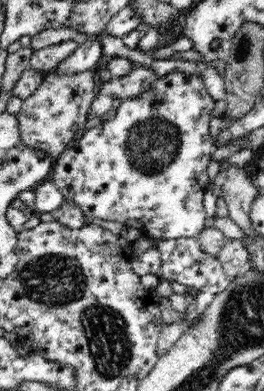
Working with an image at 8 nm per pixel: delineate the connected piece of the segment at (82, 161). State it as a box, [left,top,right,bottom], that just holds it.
[50,73,215,241]

